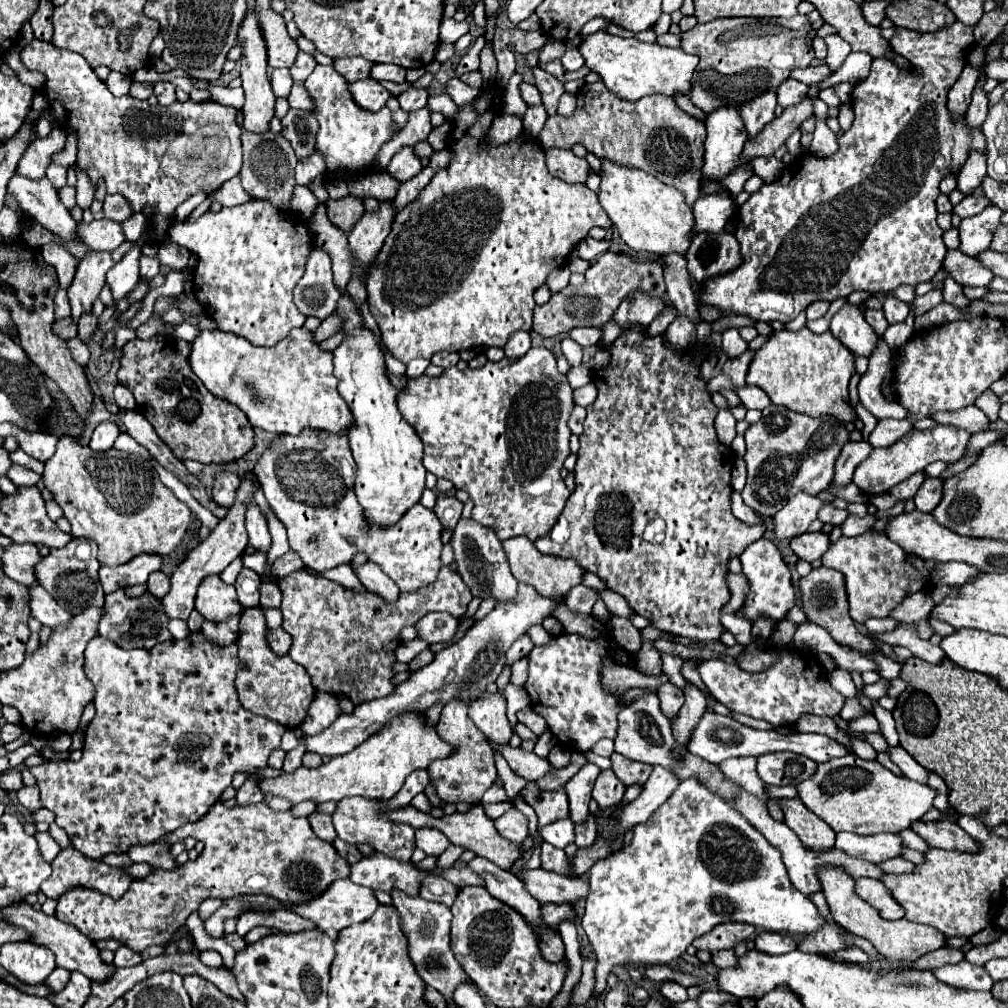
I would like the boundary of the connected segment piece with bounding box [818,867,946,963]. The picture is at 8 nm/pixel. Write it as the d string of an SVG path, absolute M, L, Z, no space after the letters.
M818 867L818 879L820 879L820 887L822 893L828 901L830 913L834 917L834 921L838 925L842 925L844 929L848 929L850 933L868 939L876 951L884 957L888 957L890 961L900 961L900 963L910 963L914 959L918 959L920 955L940 949L946 941L946 937L938 931L932 929L928 925L920 925L920 923L912 923L906 919L900 921L884 921L880 917L880 913L876 913L876 909L872 909L872 905L866 905L866 901L862 897L856 897L856 887L854 887L854 879L840 867Z

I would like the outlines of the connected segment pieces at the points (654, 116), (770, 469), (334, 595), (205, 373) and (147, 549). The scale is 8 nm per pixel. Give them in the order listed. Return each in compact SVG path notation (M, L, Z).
M602 81L584 85L576 97L578 103L570 117L548 116L544 129L538 135L538 143L542 147L570 149L574 143L582 143L600 159L638 167L654 175L658 181L676 187L684 195L686 205L694 205L694 201L702 195L700 169L706 139L706 127L702 121L684 113L672 97L648 95L640 101L624 101L610 93Z
M768 405L762 411L762 419L750 425L744 439L748 479L742 499L762 517L772 517L784 507L784 501L794 497L798 491L818 495L832 483L836 457L844 443L850 441L850 431L844 421L830 415L806 417L804 413L800 415L782 405Z
M450 567L440 569L436 583L414 593L400 593L396 603L386 603L374 593L358 595L346 591L334 581L310 575L306 569L278 579L278 587L282 591L282 627L292 635L292 647L288 651L290 657L308 671L316 691L344 693L354 701L354 705L386 697L394 691L394 683L390 679L394 675L394 649L400 643L398 633L402 627L414 625L430 611L446 611L460 617L472 601L462 577Z
M304 327L292 329L290 335L274 347L256 347L236 333L224 333L220 329L214 331L202 329L198 331L198 337L190 343L188 361L192 371L206 385L206 389L212 395L226 399L228 403L242 409L252 421L252 427L260 427L272 433L298 435L304 427L316 427L322 431L340 433L352 423L352 413L336 391L338 383L332 373L332 353L320 351L318 345L312 341L312 333L306 331Z
M60 435L56 453L44 463L44 485L52 491L54 501L62 507L64 517L72 525L74 537L86 537L98 543L98 561L102 565L114 567L124 561L130 561L138 553L162 553L170 555L184 539L192 513L186 503L176 499L172 489L168 489L156 469L144 461L140 455L118 451L116 457L106 457L106 453L96 453L90 447L84 447L72 435Z

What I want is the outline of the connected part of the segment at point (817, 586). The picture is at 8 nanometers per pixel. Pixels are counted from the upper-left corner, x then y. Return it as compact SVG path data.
M818 567L812 569L806 577L800 579L800 593L802 593L802 609L808 617L808 621L824 627L836 643L840 645L850 645L856 651L874 651L876 645L870 637L864 637L856 627L854 621L848 613L850 605L848 605L848 595L844 589L844 575L836 569L828 569L828 567Z

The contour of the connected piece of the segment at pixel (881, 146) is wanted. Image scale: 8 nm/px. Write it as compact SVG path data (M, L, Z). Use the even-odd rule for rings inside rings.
M956 21L954 25L940 29L936 33L916 33L910 29L898 29L898 33L892 39L892 49L896 49L896 53L904 55L910 65L914 67L912 73L908 71L900 71L892 61L888 59L874 59L872 61L872 69L870 75L858 83L852 91L852 109L856 113L854 123L848 131L844 131L844 135L840 137L840 147L832 157L818 157L814 153L804 153L800 155L792 165L788 165L782 175L774 181L774 183L766 183L760 191L752 193L752 197L738 209L738 225L736 225L736 239L740 243L742 249L742 263L740 267L736 267L730 273L724 275L716 275L708 281L700 283L700 291L698 291L698 301L702 305L710 305L716 307L720 311L732 313L732 315L746 315L754 321L790 321L794 319L800 311L804 311L810 303L814 301L834 301L836 297L848 297L852 291L870 291L870 293L880 293L880 291L894 291L896 287L900 287L902 283L910 283L910 285L918 285L922 281L930 281L944 263L944 257L948 253L944 241L942 241L942 229L936 223L936 207L934 201L940 195L940 179L944 179L948 173L952 171L960 171L960 167L964 165L968 153L972 149L980 149L984 151L984 135L982 131L972 131L966 127L964 121L956 121L948 109L946 109L946 95L950 91L950 87L956 83L956 79L960 77L964 65L966 65L966 55L968 51L974 47L974 35L972 35L972 27ZM760 293L774 293L774 307L772 309L762 309L756 301L756 297Z

